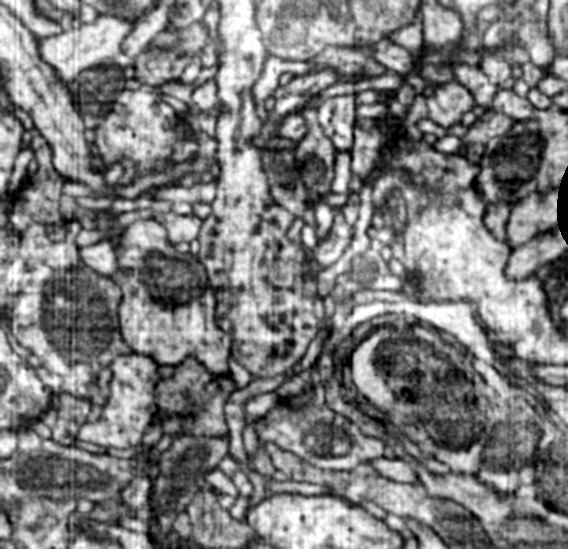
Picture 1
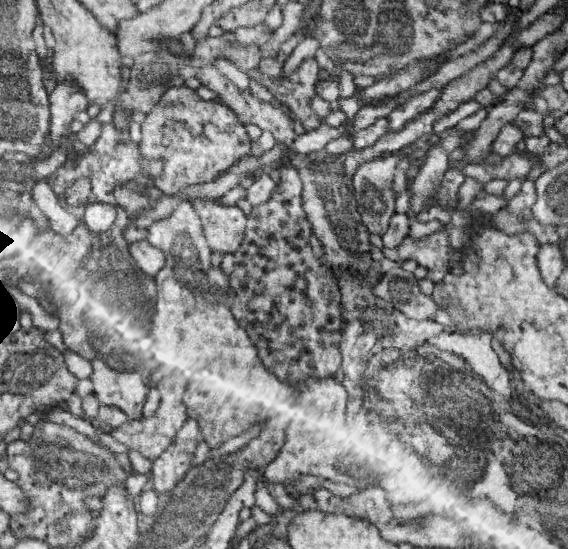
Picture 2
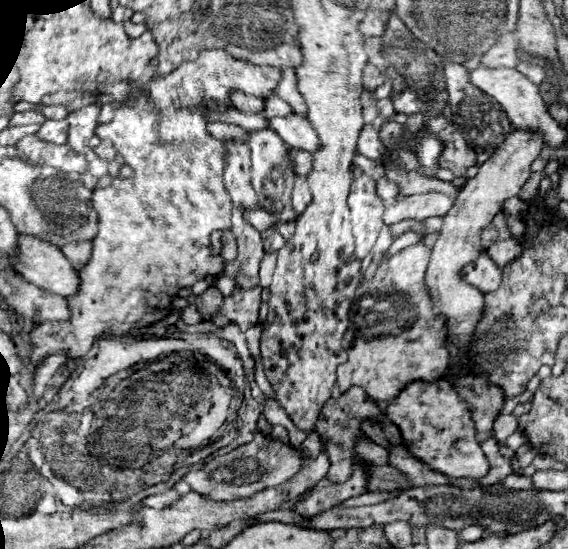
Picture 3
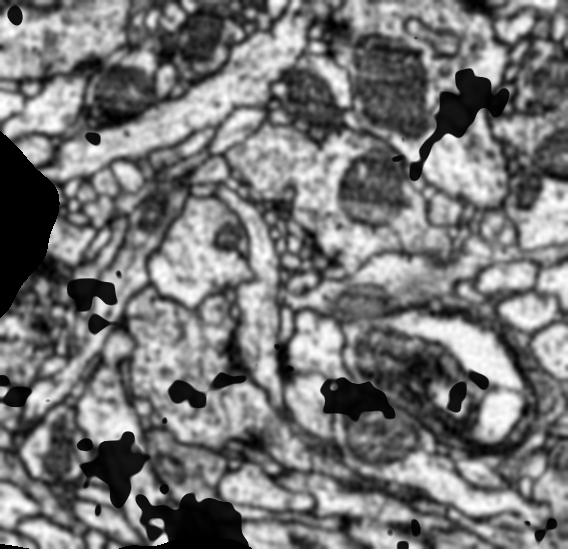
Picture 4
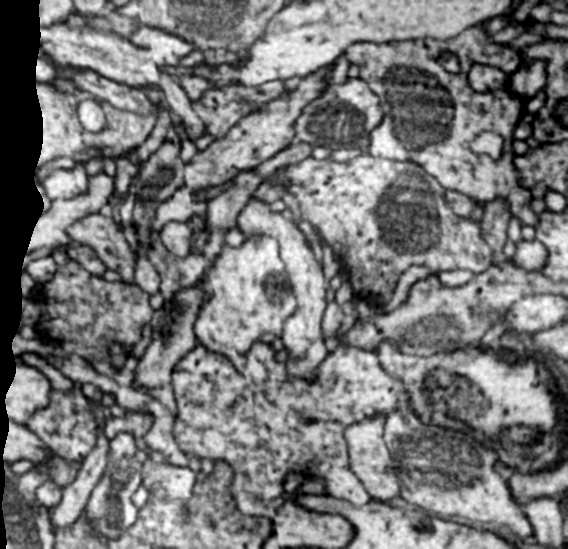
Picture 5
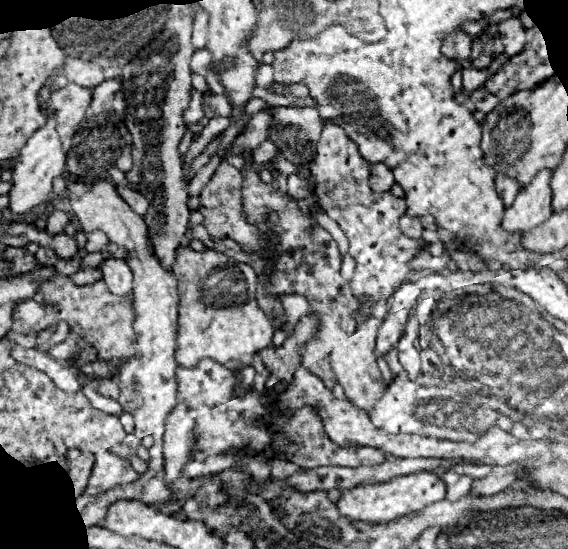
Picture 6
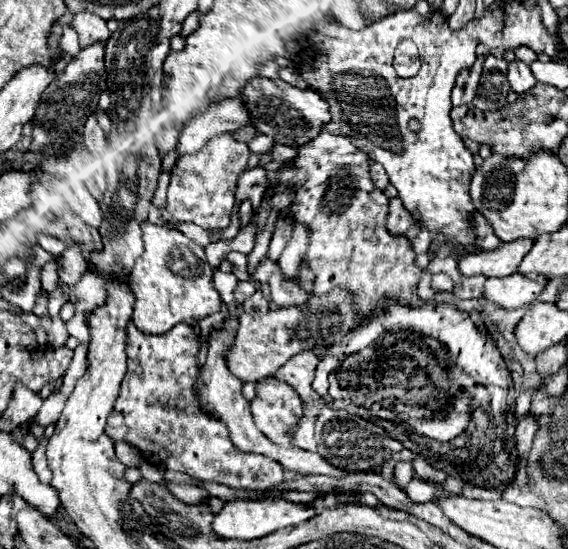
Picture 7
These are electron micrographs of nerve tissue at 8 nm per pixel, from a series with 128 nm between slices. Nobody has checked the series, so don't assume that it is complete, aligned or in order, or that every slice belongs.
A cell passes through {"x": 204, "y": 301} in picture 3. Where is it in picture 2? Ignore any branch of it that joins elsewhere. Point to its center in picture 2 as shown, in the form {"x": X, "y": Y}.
{"x": 403, "y": 293}

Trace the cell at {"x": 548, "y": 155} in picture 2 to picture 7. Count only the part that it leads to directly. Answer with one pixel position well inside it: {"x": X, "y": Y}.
{"x": 520, "y": 76}

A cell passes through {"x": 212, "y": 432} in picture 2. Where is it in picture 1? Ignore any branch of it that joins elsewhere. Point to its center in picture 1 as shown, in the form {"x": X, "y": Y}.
{"x": 192, "y": 394}

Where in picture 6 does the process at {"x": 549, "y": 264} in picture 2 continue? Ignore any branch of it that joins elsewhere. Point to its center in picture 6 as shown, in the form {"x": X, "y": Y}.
{"x": 508, "y": 189}

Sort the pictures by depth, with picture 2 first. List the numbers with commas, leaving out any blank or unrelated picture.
2, 1, 3, 6, 7, 4, 5

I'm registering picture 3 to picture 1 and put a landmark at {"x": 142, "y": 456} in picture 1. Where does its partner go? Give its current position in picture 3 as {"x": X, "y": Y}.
{"x": 429, "y": 486}

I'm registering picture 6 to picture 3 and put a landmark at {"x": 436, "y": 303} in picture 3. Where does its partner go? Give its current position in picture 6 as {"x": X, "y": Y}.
{"x": 168, "y": 298}

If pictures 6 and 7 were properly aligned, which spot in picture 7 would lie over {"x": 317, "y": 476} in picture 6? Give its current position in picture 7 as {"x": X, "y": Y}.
{"x": 204, "y": 486}

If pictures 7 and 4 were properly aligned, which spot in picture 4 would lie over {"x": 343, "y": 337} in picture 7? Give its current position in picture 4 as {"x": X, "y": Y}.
{"x": 367, "y": 316}

